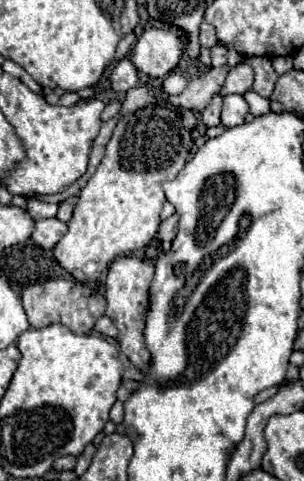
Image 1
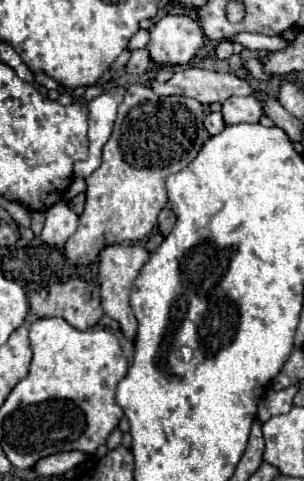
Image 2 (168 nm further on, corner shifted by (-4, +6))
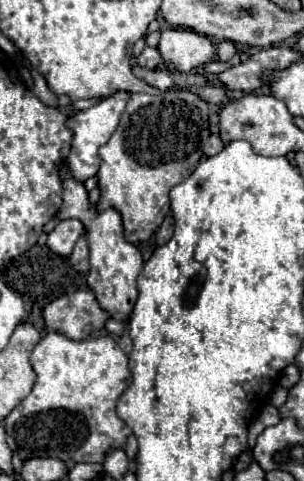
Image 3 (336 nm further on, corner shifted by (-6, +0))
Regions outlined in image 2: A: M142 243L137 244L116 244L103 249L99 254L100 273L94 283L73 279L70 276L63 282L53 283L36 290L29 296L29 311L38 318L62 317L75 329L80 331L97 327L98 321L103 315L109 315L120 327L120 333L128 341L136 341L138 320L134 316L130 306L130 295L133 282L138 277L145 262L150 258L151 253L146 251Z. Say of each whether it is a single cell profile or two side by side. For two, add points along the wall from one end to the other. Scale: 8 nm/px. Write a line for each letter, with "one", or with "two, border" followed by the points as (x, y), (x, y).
A: two, border (97, 280), (100, 304), (105, 314)

